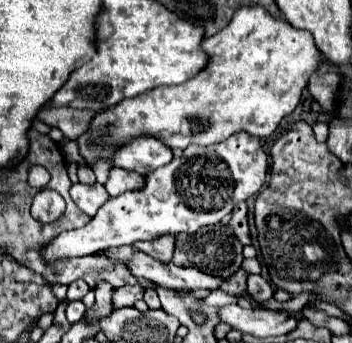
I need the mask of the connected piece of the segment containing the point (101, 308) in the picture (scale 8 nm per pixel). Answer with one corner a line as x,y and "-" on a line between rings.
98,281
96,289
96,303
94,307
86,313
86,317
80,321
80,323
74,323
74,325
92,325
92,323
86,323
86,319
100,319
100,317
106,317
108,313
114,311
114,305
112,305
112,293
114,293
114,287
108,283
108,281

